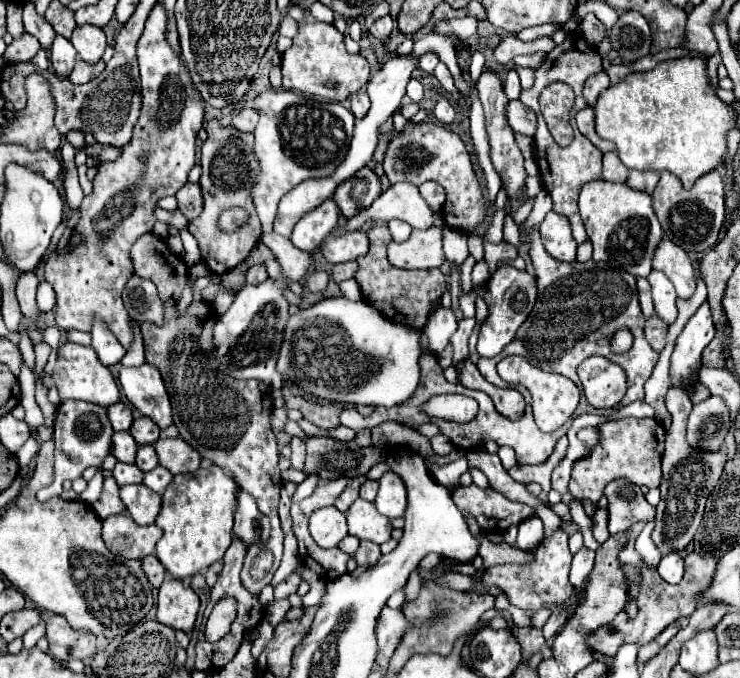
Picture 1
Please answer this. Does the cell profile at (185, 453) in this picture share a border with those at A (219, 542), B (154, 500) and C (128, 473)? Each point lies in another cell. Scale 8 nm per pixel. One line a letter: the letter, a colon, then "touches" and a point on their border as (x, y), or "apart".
A: touches (186, 472)
B: apart
C: apart

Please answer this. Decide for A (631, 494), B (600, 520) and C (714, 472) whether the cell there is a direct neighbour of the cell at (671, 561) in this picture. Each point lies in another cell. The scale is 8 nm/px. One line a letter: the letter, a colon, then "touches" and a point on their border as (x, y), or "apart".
A: apart
B: apart
C: touches (670, 552)

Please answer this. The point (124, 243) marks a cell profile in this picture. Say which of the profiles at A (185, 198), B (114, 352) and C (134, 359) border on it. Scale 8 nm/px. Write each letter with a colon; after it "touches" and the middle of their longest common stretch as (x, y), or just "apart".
A: touches (181, 188)
B: touches (112, 333)
C: touches (132, 337)

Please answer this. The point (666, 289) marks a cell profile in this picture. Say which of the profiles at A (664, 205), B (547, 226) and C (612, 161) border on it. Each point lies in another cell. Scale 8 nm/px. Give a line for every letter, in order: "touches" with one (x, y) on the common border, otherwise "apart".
A: apart
B: apart
C: apart

